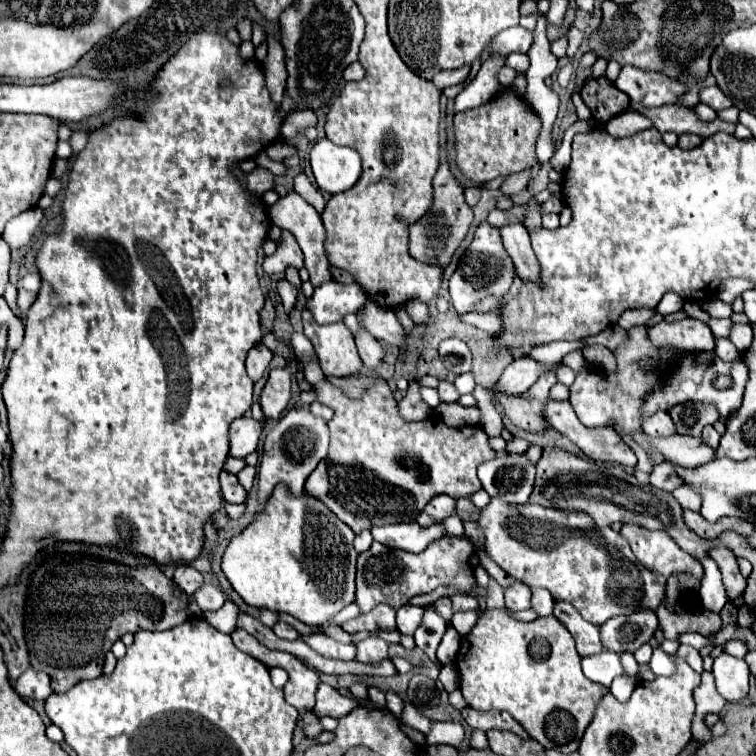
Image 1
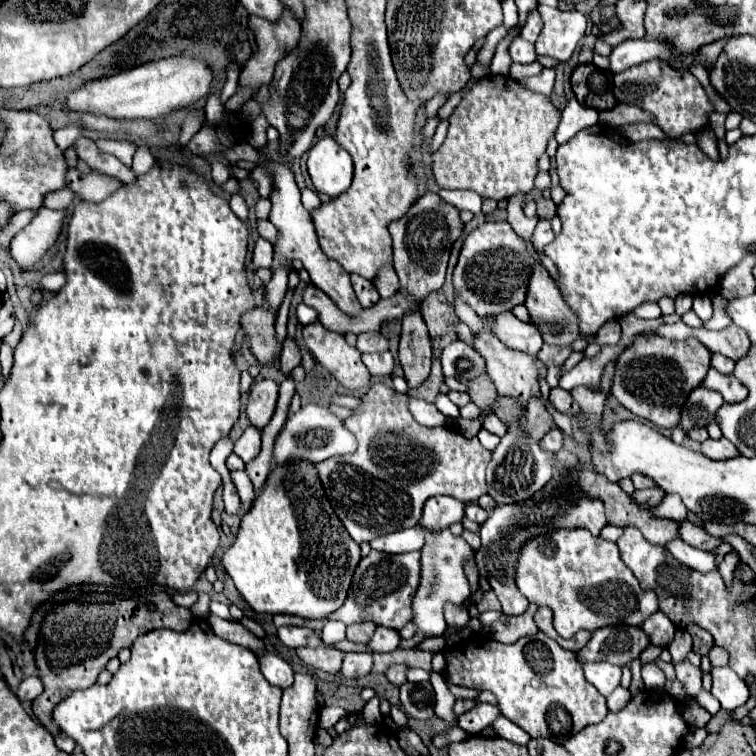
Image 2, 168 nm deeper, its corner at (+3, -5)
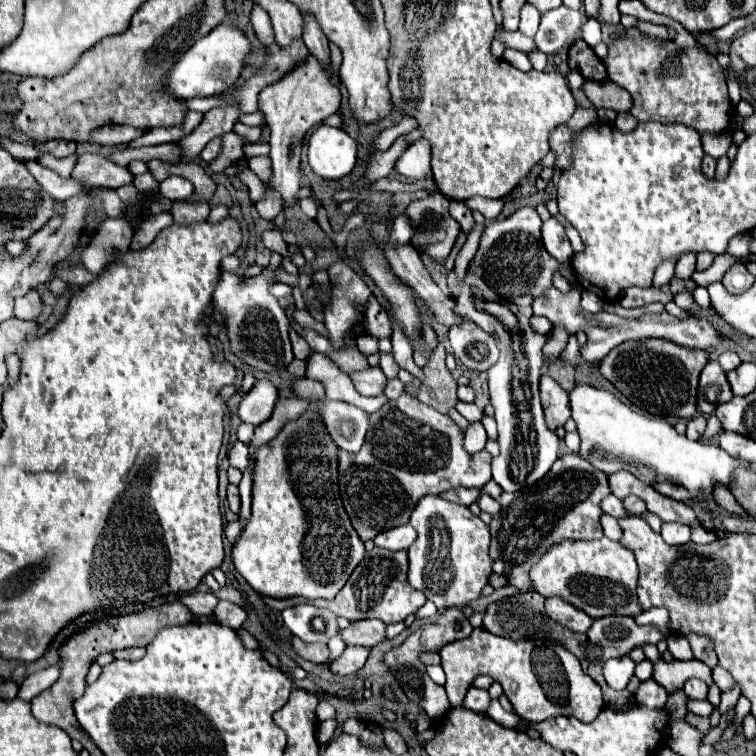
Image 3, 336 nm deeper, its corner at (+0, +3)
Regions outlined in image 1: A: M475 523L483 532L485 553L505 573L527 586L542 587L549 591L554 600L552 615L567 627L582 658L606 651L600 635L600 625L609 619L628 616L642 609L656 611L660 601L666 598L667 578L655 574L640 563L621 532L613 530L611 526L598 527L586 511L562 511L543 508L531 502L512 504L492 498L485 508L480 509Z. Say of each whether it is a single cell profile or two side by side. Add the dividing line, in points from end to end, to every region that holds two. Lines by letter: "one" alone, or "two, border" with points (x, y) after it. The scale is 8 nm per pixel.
A: two, border (554, 602), (556, 600), (565, 600), (585, 619), (599, 626)

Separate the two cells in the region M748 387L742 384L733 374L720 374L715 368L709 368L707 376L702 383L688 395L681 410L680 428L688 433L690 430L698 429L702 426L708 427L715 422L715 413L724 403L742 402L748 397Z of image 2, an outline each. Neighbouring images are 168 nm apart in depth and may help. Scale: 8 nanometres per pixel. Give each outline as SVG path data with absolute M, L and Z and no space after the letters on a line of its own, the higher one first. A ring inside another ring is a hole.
M709 368L702 381L703 386L716 390L724 397L725 403L742 402L748 397L748 387L733 374L720 374L715 368Z
M701 383L688 395L681 410L680 428L688 433L702 426L708 427L715 422L715 413L725 403L720 392L711 390Z

